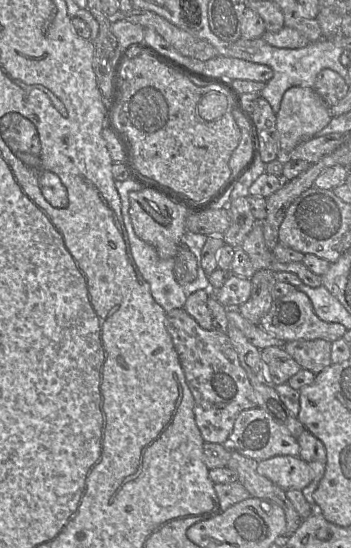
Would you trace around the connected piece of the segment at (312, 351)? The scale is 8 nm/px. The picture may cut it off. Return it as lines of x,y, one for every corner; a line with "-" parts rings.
324,339
293,340
286,342
283,348
302,368
314,374
332,364
331,342

